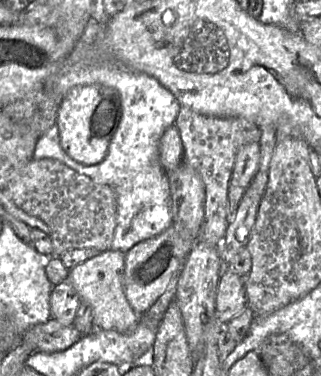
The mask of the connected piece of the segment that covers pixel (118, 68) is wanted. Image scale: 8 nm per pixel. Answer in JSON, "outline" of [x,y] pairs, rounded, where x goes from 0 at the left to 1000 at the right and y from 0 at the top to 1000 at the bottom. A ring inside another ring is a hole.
{"outline":[[[358,157],[305,160],[274,173],[218,173],[202,160],[184,186],[137,218],[137,231],[190,271],[221,234],[283,223],[318,223],[358,234],[371,245],[380,269],[380,316],[343,375],[327,420],[293,439],[259,439],[227,426],[190,391],[184,343],[174,327],[118,370],[103,423],[150,420],[181,426],[240,460],[280,473],[293,487],[336,492],[358,508],[364,577],[343,662],[393,676],[433,644],[498,625],[536,598],[530,500],[520,460],[508,452],[495,428],[495,378],[517,343],[542,332],[548,309],[567,282],[548,258],[502,226],[489,210],[452,194],[417,189]]]}

